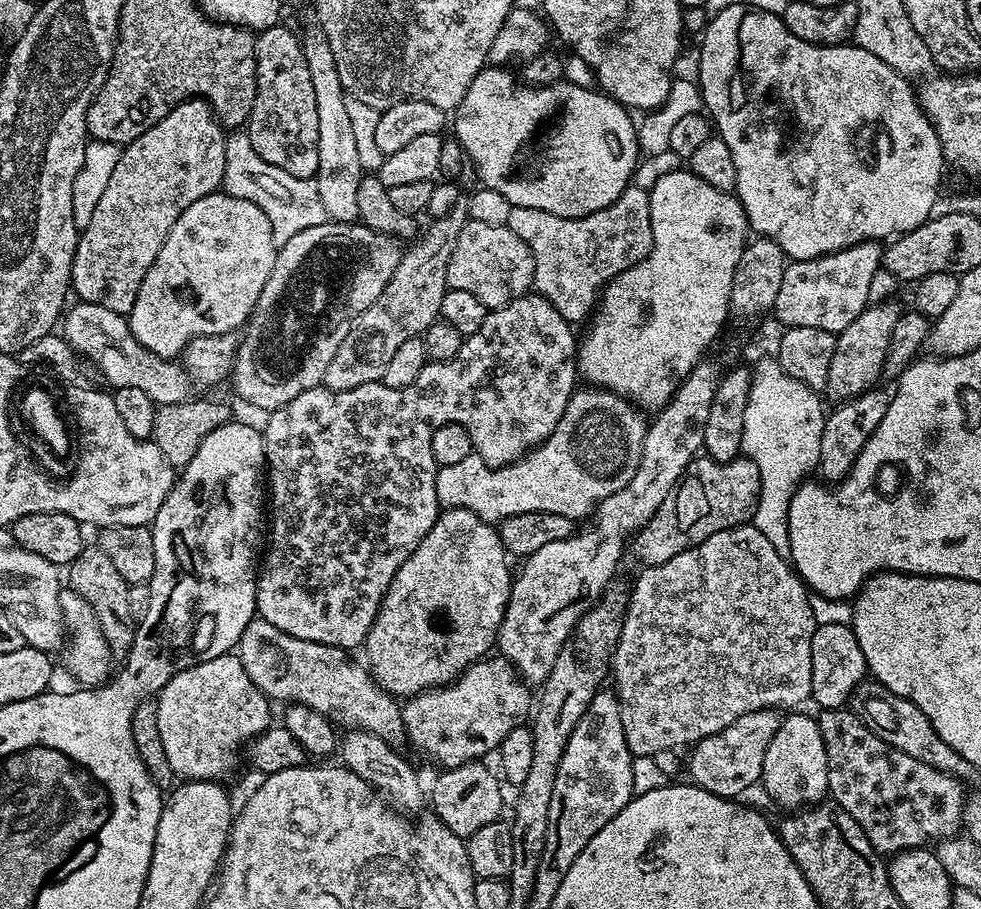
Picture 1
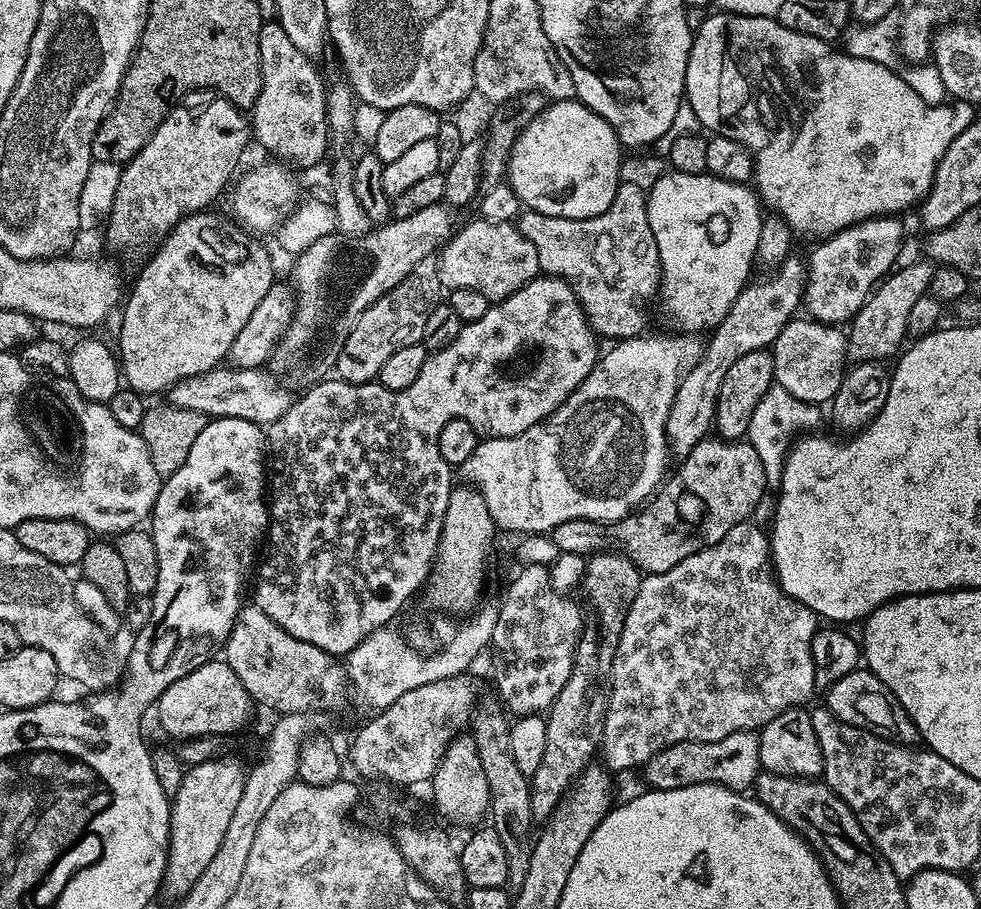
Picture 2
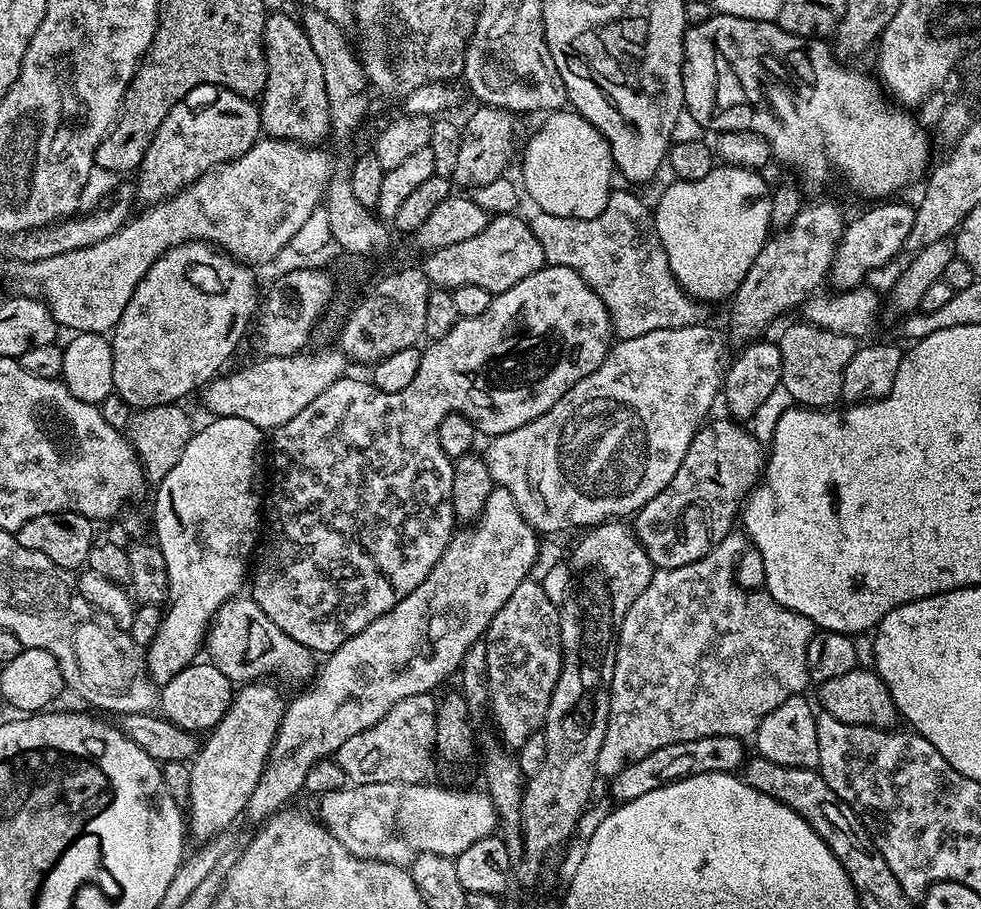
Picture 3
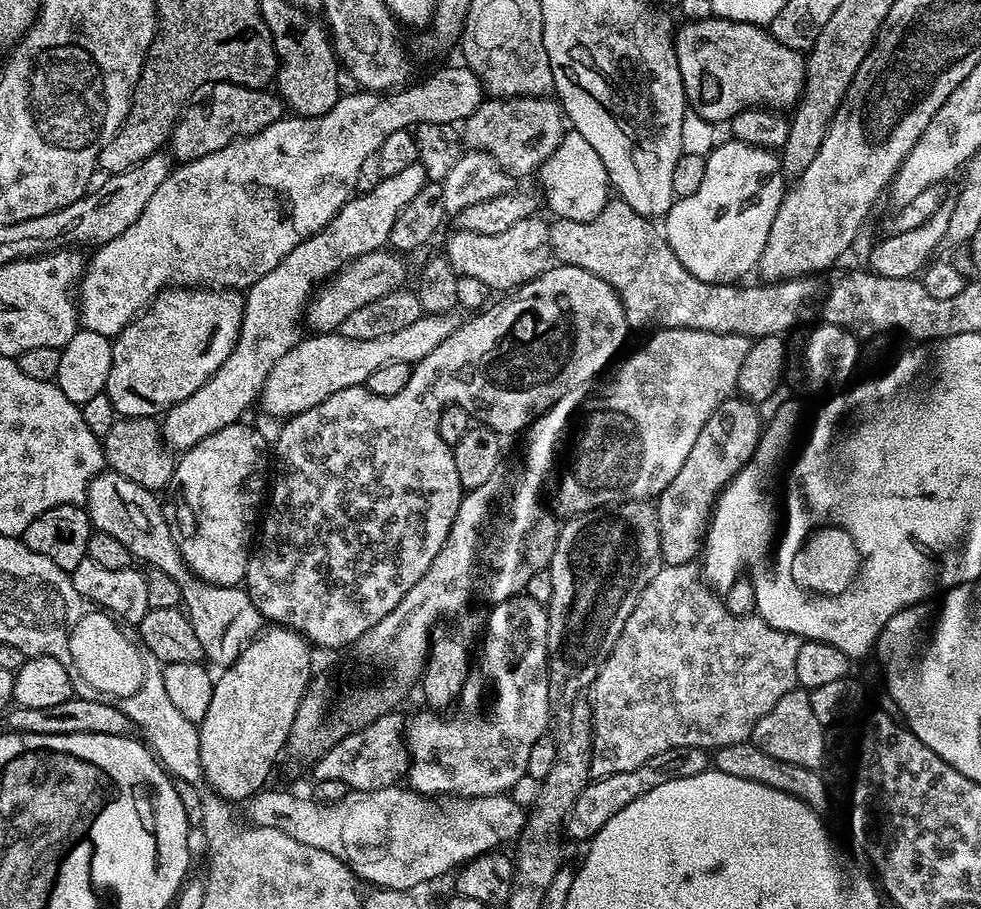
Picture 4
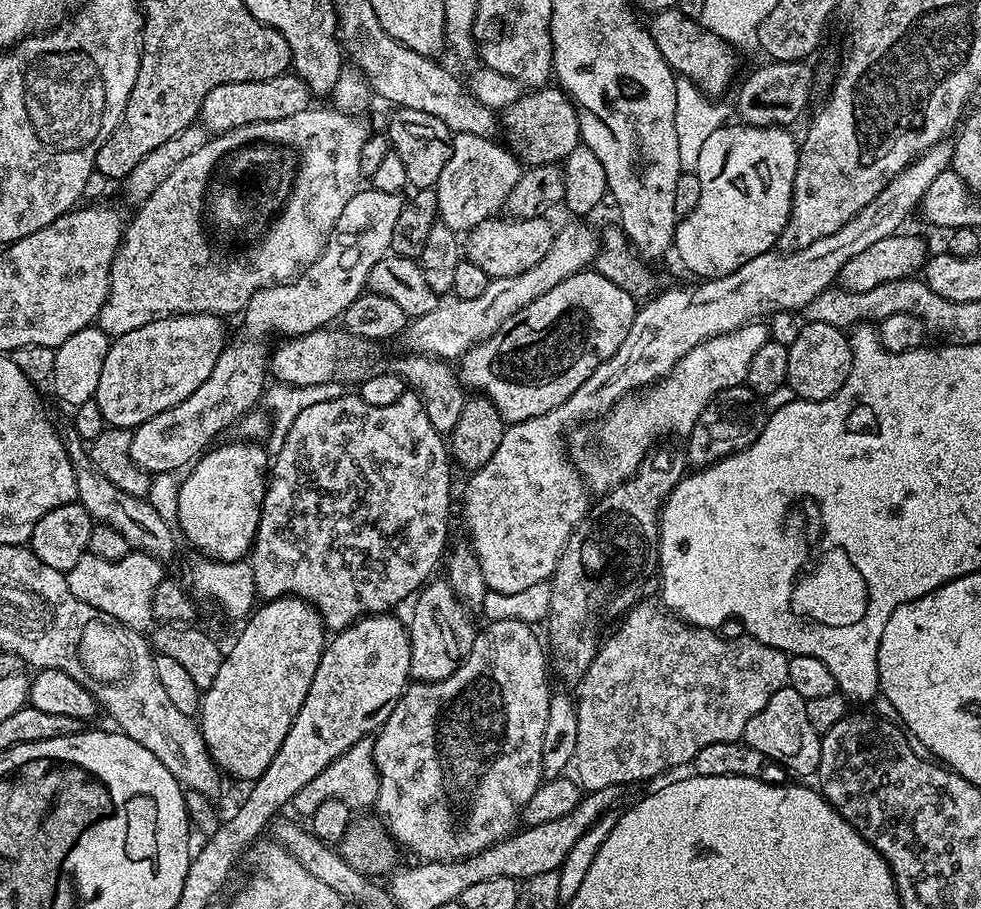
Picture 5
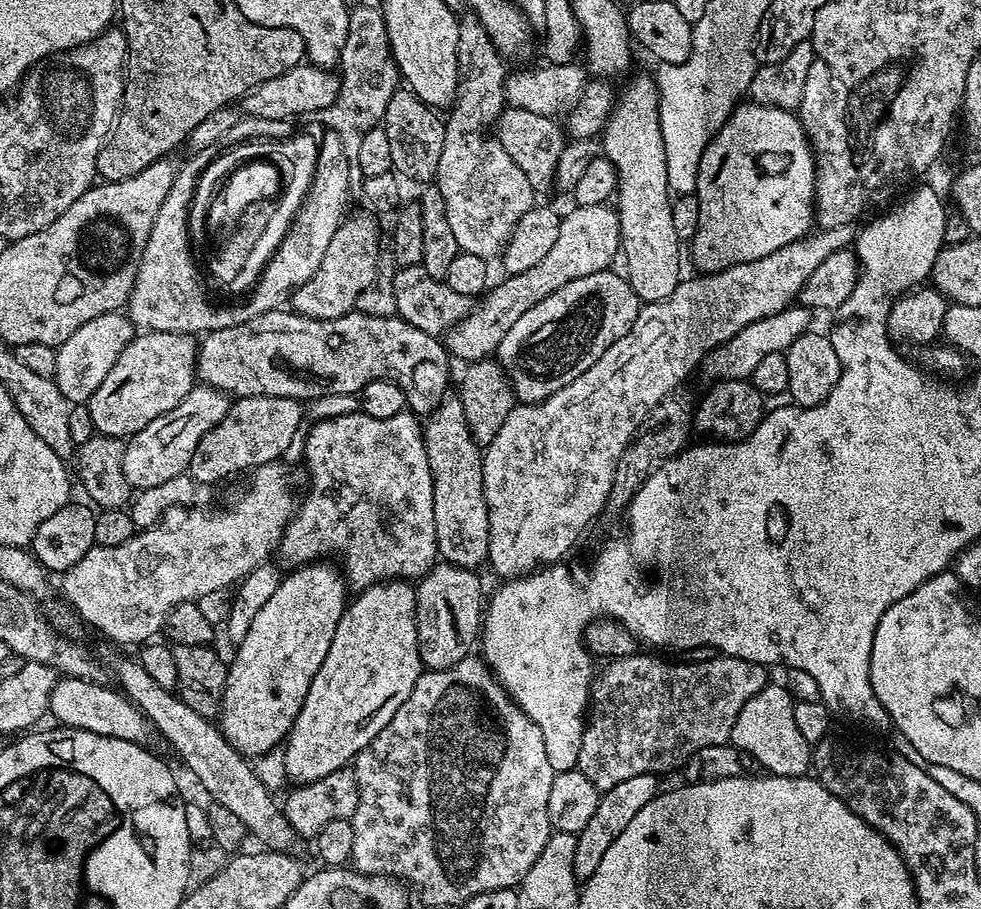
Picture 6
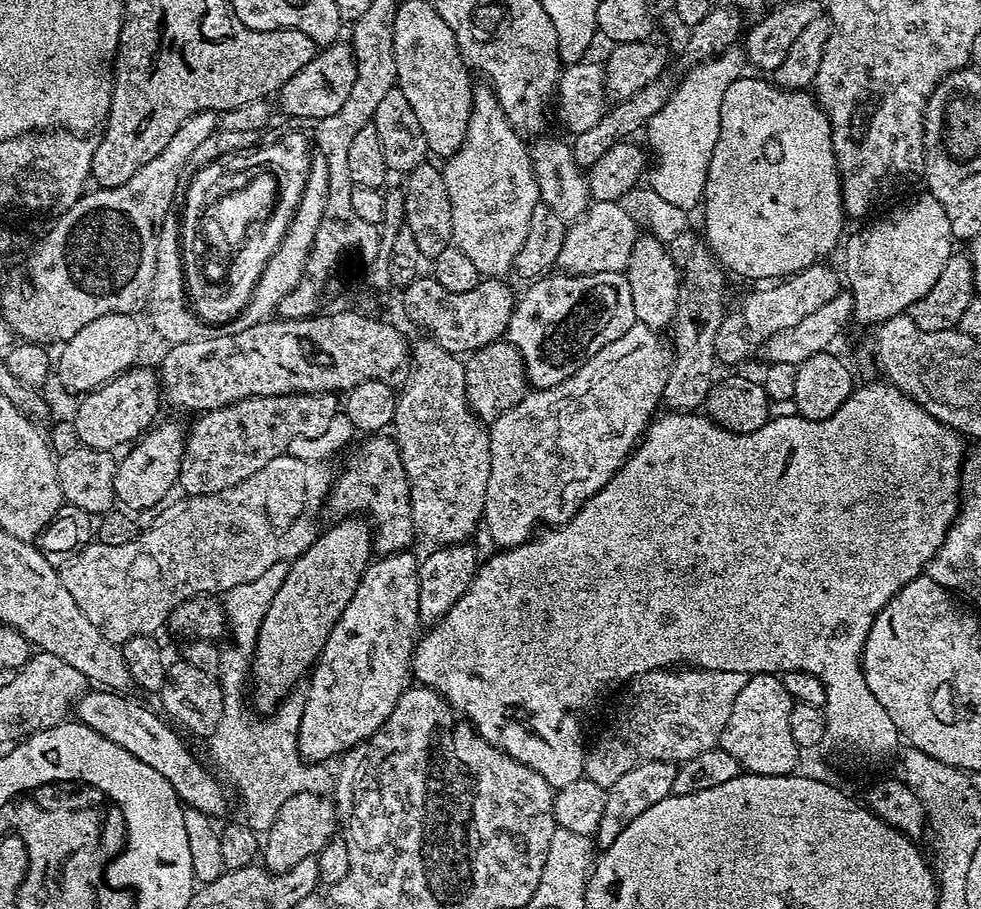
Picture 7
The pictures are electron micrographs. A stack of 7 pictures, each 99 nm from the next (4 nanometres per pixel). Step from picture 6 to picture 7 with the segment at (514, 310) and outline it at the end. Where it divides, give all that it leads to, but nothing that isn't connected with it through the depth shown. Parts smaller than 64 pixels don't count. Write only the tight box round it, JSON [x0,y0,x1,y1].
[557,200,638,276]

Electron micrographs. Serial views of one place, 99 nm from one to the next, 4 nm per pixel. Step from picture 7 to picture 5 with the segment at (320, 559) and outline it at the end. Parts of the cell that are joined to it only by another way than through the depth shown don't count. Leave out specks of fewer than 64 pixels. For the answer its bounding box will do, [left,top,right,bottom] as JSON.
[198,598,326,782]

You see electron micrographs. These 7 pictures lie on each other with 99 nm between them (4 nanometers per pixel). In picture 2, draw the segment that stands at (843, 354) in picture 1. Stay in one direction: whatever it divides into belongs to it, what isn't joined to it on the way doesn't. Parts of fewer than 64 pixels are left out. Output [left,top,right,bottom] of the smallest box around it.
[846,262,934,362]

